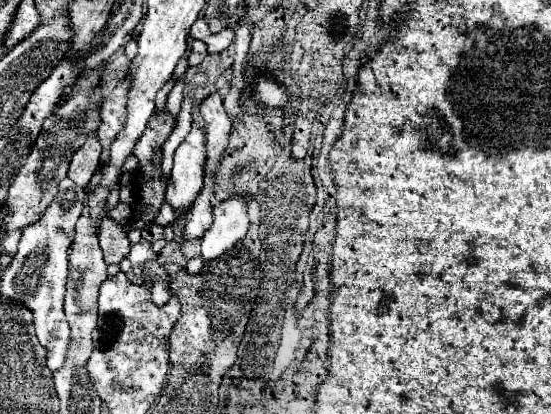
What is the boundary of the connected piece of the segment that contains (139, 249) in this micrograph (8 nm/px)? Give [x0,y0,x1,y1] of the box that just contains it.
[128,240,156,272]

